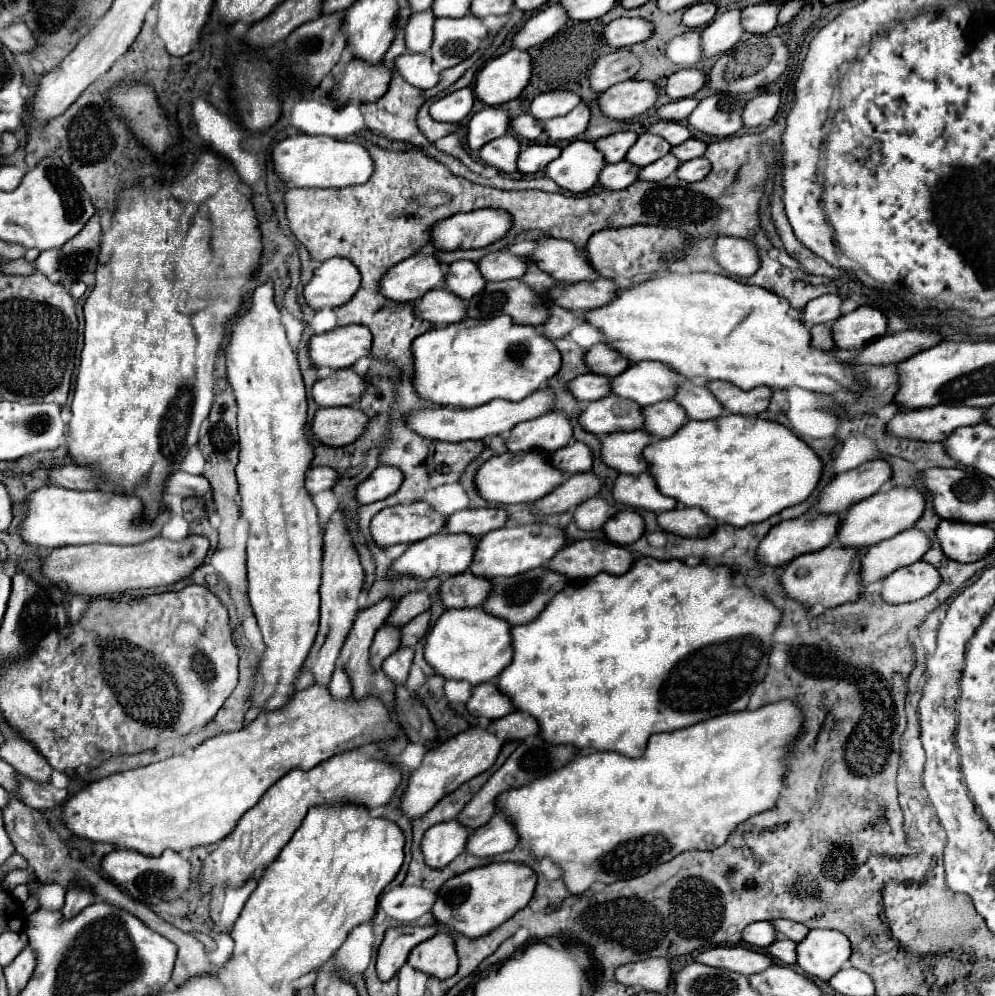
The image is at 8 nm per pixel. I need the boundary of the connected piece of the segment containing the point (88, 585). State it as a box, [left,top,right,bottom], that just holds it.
[43,535,209,595]

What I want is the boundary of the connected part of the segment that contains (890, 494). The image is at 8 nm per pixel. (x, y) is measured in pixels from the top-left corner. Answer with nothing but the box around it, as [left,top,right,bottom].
[837,487,925,549]

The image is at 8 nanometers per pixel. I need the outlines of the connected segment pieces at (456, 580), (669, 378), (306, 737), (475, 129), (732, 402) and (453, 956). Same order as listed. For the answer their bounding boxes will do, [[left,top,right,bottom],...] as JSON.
[[441,571,491,609],[613,361,679,407],[63,685,399,855],[467,105,511,151],[707,381,773,415],[407,933,457,979]]

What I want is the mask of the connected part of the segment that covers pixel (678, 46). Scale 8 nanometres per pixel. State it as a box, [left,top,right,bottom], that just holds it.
[667,31,703,67]

